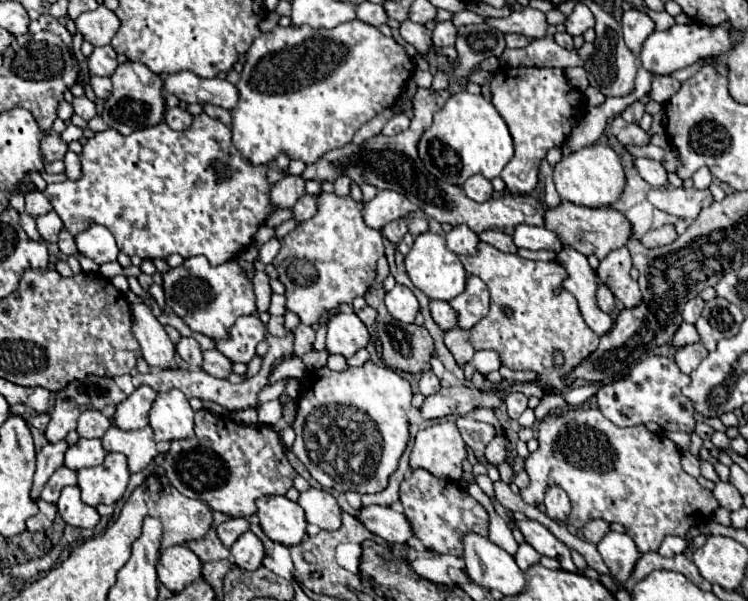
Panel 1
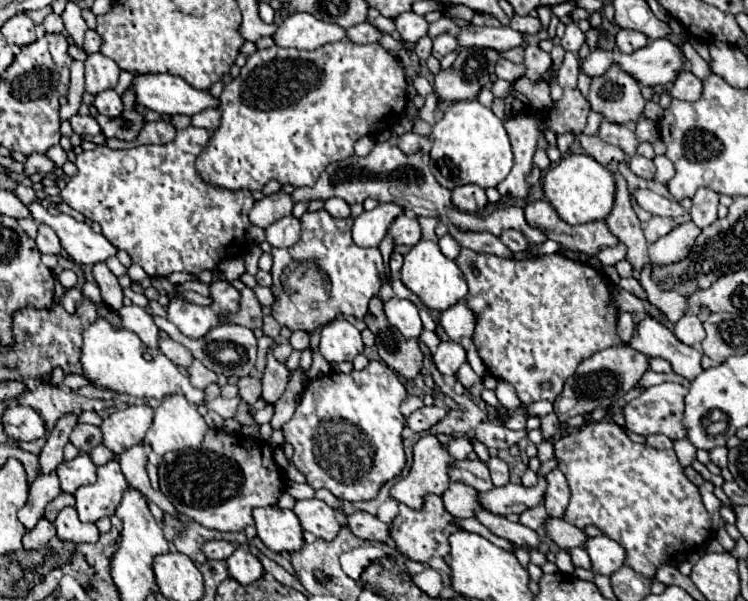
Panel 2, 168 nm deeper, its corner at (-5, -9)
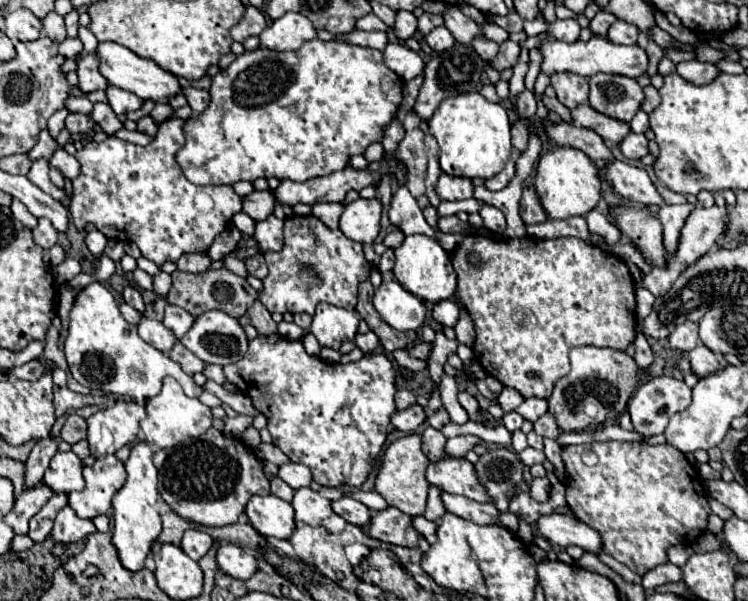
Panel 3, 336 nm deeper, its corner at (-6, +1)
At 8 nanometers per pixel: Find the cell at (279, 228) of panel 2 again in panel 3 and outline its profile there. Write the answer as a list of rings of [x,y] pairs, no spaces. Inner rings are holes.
[[[271,214],[263,222],[257,222],[253,240],[257,242],[259,254],[279,252],[283,248],[283,220],[279,220]]]

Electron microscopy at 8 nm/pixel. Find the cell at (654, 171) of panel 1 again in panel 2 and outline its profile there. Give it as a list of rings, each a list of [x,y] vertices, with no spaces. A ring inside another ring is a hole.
[[[636,154],[636,156],[632,156],[632,158],[628,160],[628,166],[630,166],[630,170],[632,170],[636,176],[640,176],[640,178],[644,178],[644,180],[654,180],[656,166],[654,166],[652,160]]]

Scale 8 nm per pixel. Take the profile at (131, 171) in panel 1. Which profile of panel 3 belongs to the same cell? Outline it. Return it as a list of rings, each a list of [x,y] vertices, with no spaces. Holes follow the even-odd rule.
[[[169,118],[169,120],[161,122],[155,140],[153,140],[151,144],[147,144],[147,146],[137,146],[137,144],[125,142],[125,140],[121,140],[121,138],[117,138],[117,136],[109,136],[109,138],[103,140],[103,142],[89,142],[89,144],[85,144],[85,148],[75,154],[75,158],[77,158],[79,164],[81,164],[81,174],[73,180],[73,198],[71,198],[71,202],[69,202],[69,212],[71,212],[71,222],[73,222],[73,226],[75,226],[77,230],[83,230],[85,224],[91,222],[91,224],[95,224],[95,228],[97,228],[101,234],[105,234],[107,238],[121,240],[121,242],[135,242],[135,244],[139,246],[141,254],[143,254],[147,260],[155,262],[157,266],[161,266],[163,262],[169,262],[169,260],[171,260],[171,262],[177,262],[179,256],[185,254],[185,252],[207,252],[209,246],[211,246],[211,242],[213,242],[213,238],[231,226],[231,216],[237,214],[237,212],[241,212],[241,202],[243,202],[243,200],[233,192],[231,186],[191,186],[191,182],[189,182],[187,178],[183,178],[183,174],[179,174],[179,166],[175,166],[175,150],[179,150],[179,146],[183,146],[183,122],[185,122],[185,120],[181,120],[181,118]],[[197,192],[205,192],[205,194],[211,198],[211,206],[197,206],[197,200],[195,200]]]

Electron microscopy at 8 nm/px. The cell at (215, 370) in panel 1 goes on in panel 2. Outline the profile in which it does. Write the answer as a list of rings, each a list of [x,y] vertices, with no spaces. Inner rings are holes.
[[[200,360],[192,362],[192,366],[188,368],[188,374],[190,374],[190,382],[194,384],[194,388],[200,388],[200,390],[204,390],[208,384],[218,380],[218,376],[210,368],[206,368]]]

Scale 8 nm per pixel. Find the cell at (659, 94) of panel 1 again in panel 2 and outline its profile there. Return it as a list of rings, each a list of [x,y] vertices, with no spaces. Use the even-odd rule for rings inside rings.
[[[686,70],[682,72],[682,76],[678,76],[670,94],[678,100],[698,100],[698,96],[702,94],[702,80],[698,80],[690,70]]]

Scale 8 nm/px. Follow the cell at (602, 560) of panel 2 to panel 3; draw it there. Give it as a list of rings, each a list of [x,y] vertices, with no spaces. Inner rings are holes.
[[[547,514],[539,516],[537,528],[543,538],[547,538],[551,544],[557,544],[561,548],[567,548],[571,544],[581,546],[587,552],[601,552],[601,538],[591,530],[587,524],[579,522],[575,516],[567,514]]]

